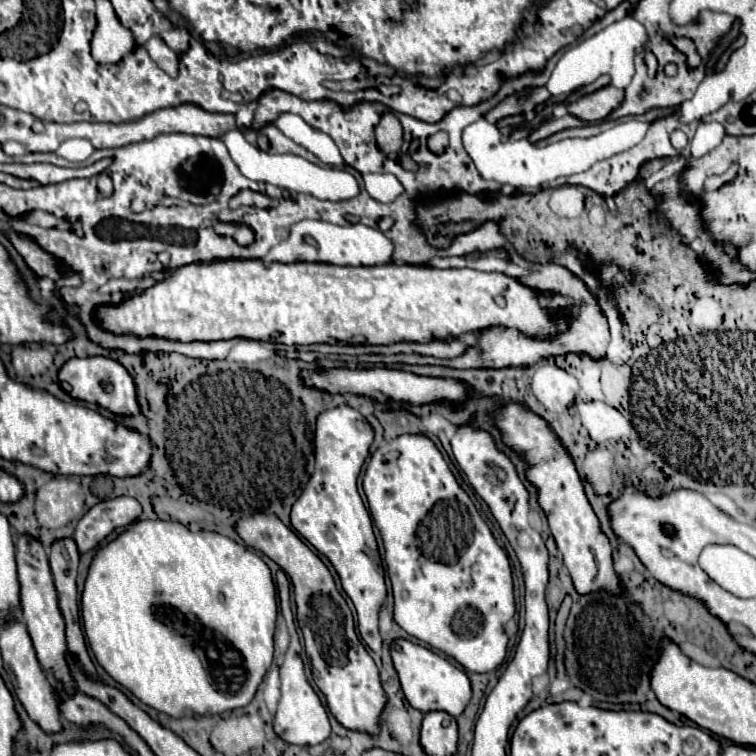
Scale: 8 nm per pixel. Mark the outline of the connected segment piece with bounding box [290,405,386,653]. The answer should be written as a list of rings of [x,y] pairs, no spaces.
[[[340,405],[322,411],[316,417],[314,437],[314,473],[304,487],[300,499],[292,507],[292,527],[320,553],[324,553],[340,575],[342,587],[352,599],[358,613],[360,637],[372,651],[380,651],[382,639],[378,633],[378,611],[386,599],[385,570],[376,549],[372,519],[358,493],[358,473],[368,457],[372,443],[372,427],[352,407]]]

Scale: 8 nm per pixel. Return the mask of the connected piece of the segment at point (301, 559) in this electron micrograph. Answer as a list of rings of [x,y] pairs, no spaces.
[[[250,515],[248,519],[240,519],[240,523],[236,523],[236,533],[248,547],[268,555],[290,577],[294,585],[296,619],[314,669],[314,683],[326,695],[330,713],[348,729],[376,735],[380,731],[378,715],[384,709],[384,689],[380,687],[378,667],[358,639],[352,611],[336,589],[328,567],[290,527],[278,519],[278,515]]]

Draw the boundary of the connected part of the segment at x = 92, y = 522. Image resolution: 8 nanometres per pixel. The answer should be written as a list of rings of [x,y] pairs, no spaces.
[[[116,497],[96,503],[80,521],[74,533],[80,553],[94,549],[104,541],[116,527],[134,523],[142,513],[142,507],[132,497]]]

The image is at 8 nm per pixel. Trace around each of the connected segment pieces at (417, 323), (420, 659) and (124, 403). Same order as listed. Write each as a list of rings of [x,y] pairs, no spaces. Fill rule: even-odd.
[[[228,259],[228,261],[212,261],[212,263],[192,263],[184,265],[164,277],[164,281],[156,283],[154,287],[146,289],[146,293],[136,295],[120,303],[118,307],[100,307],[98,309],[98,321],[102,323],[104,329],[112,333],[128,333],[128,335],[138,335],[138,337],[164,337],[164,339],[176,339],[176,341],[220,341],[220,339],[234,339],[234,337],[244,337],[244,339],[256,339],[256,341],[274,341],[274,343],[284,343],[284,345],[310,345],[310,343],[342,343],[348,345],[348,339],[358,339],[352,329],[368,329],[368,341],[416,341],[416,343],[428,343],[434,339],[458,339],[466,333],[480,333],[490,327],[512,327],[518,329],[522,335],[532,337],[536,341],[546,341],[558,333],[564,333],[568,329],[568,319],[566,315],[558,315],[556,307],[542,305],[540,299],[546,297],[548,301],[552,299],[550,295],[536,291],[532,287],[522,285],[518,279],[508,277],[504,273],[486,273],[486,271],[476,271],[476,269],[432,269],[432,267],[420,267],[420,265],[376,265],[376,267],[338,267],[330,263],[306,263],[306,261],[296,261],[296,263],[264,263],[260,259]]]
[[[396,639],[392,643],[392,659],[394,659],[394,667],[398,671],[400,683],[402,683],[402,691],[404,697],[408,699],[408,703],[412,707],[416,707],[422,713],[428,711],[444,711],[452,717],[458,717],[464,707],[470,701],[470,679],[466,675],[466,671],[458,669],[456,665],[452,665],[448,659],[444,659],[438,653],[432,653],[430,649],[412,643],[408,639]]]
[[[72,357],[62,365],[58,377],[60,377],[60,381],[66,381],[70,385],[70,395],[74,399],[84,399],[88,403],[102,405],[116,415],[134,415],[140,409],[138,401],[136,401],[136,387],[134,387],[130,373],[114,359],[108,359],[108,357],[86,357],[86,359]],[[106,381],[110,383],[110,391],[106,391],[102,387],[102,383],[106,383]]]

